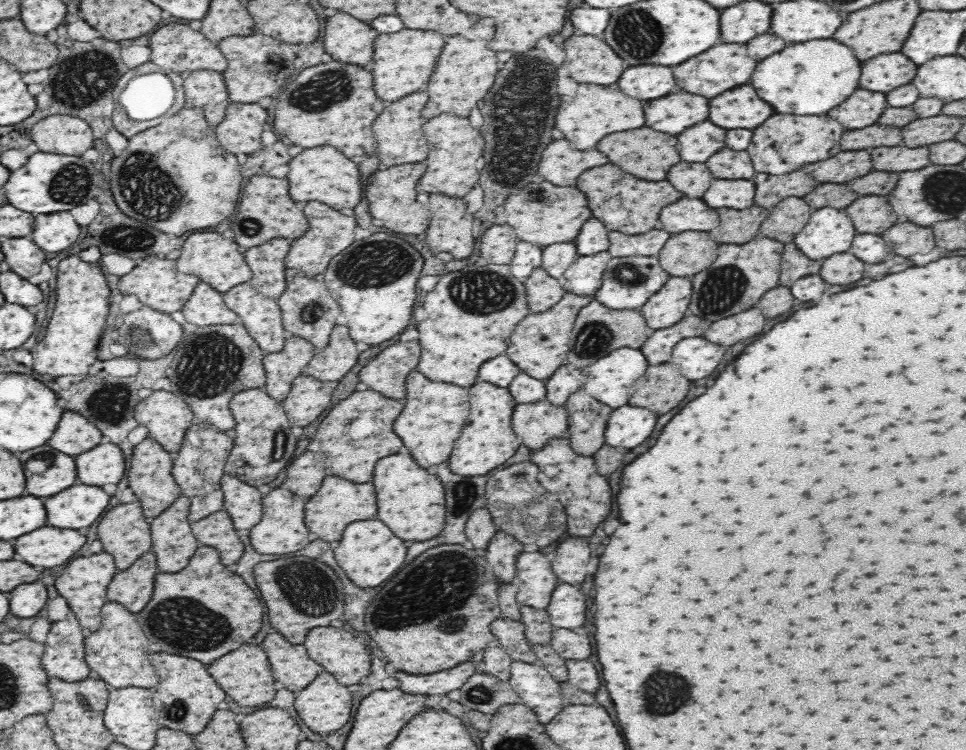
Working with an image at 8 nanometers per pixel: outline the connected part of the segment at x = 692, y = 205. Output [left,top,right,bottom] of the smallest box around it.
[660,198,720,232]

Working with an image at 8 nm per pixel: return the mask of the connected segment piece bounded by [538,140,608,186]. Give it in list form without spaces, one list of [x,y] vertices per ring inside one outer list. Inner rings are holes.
[[[556,140],[542,152],[540,174],[556,186],[574,186],[576,178],[594,166],[606,164],[608,158],[598,150],[574,150],[568,140]]]

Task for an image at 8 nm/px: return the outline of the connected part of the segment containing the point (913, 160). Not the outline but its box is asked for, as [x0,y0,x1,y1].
[870,146,930,172]

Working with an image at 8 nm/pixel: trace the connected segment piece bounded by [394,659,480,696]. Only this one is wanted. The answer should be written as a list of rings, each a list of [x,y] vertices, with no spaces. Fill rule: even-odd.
[[[472,659],[464,664],[453,666],[448,670],[441,670],[432,674],[408,674],[406,672],[396,672],[394,680],[398,683],[398,689],[403,693],[413,695],[434,696],[458,690],[466,684],[472,674],[479,672],[480,664],[472,662]]]

